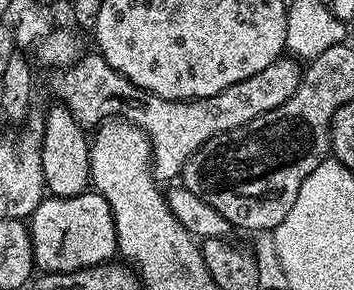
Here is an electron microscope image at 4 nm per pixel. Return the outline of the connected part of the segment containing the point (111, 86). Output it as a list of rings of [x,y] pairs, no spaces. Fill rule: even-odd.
[[[98,51],[88,52],[77,63],[68,65],[58,74],[55,81],[55,93],[60,102],[66,105],[70,113],[84,127],[95,127],[111,119],[132,121],[151,140],[151,173],[160,183],[171,183],[183,172],[183,165],[209,139],[245,123],[253,123],[257,115],[281,107],[293,91],[303,82],[303,69],[300,62],[291,55],[278,57],[265,71],[225,87],[217,95],[202,97],[196,101],[170,101],[157,95],[138,89],[129,79],[113,71]],[[91,125],[91,126],[90,126]],[[175,177],[175,178],[174,178]],[[167,181],[167,182],[166,182]]]

